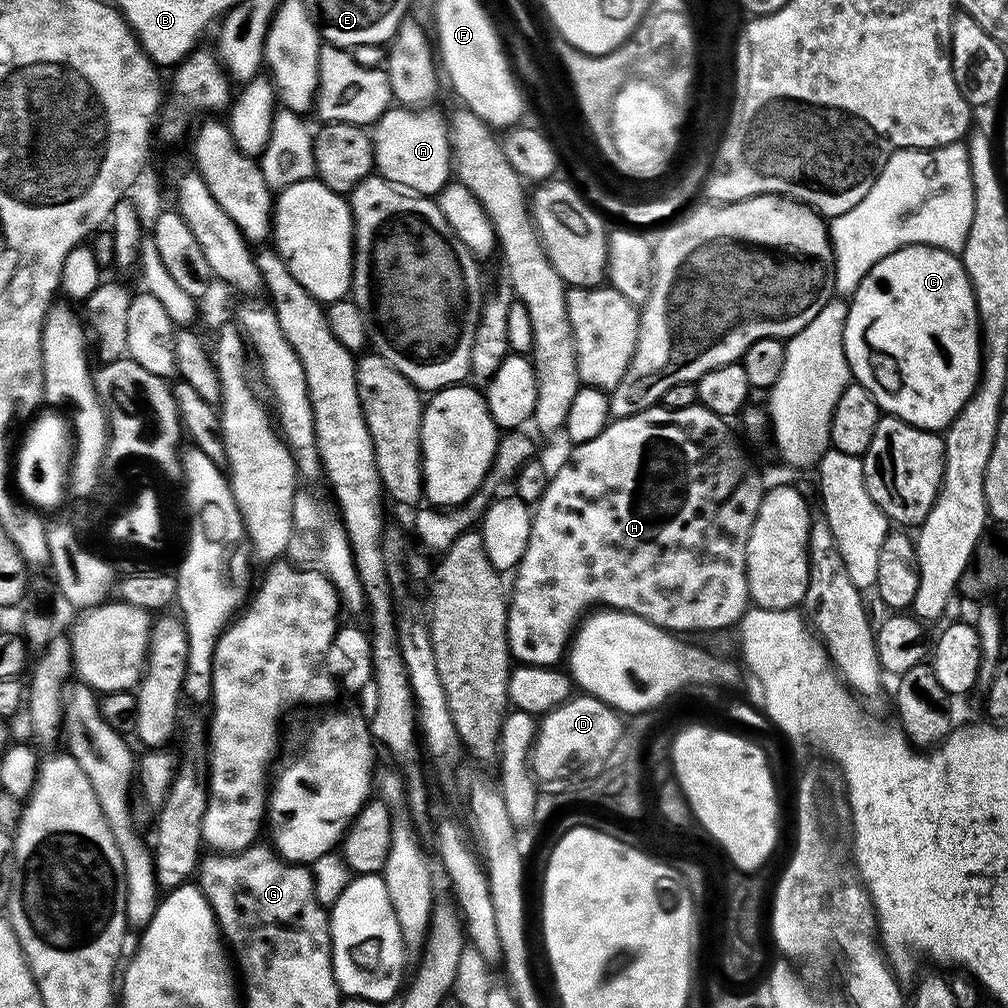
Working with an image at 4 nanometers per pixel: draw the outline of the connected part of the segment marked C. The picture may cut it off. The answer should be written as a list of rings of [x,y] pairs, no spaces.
[[[910,244],[872,265],[847,301],[845,360],[851,379],[874,398],[881,413],[897,416],[925,432],[940,432],[976,393],[982,367],[980,319],[963,259],[944,248]]]

